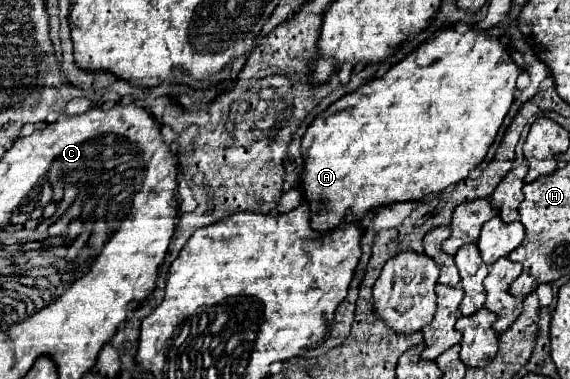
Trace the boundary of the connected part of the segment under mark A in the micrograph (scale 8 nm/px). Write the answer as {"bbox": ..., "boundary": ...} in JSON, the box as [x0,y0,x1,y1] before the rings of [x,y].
{"bbox":[302,26,522,230],"boundary":[[[444,26],[438,32],[434,32],[424,44],[420,44],[418,48],[414,48],[414,52],[410,52],[404,60],[400,60],[398,64],[394,64],[384,76],[370,80],[368,84],[360,86],[356,92],[342,96],[340,100],[336,100],[328,110],[324,110],[322,114],[316,116],[316,120],[310,124],[310,128],[306,130],[304,138],[302,138],[302,156],[304,156],[304,172],[302,172],[302,186],[304,186],[304,198],[310,202],[310,220],[312,220],[312,228],[314,230],[332,230],[342,222],[354,222],[354,220],[362,220],[364,214],[370,208],[382,206],[382,204],[390,204],[390,202],[408,202],[408,200],[420,200],[430,192],[440,192],[450,184],[458,184],[460,180],[468,178],[468,172],[472,168],[476,168],[490,144],[494,142],[498,128],[502,126],[512,102],[514,102],[514,92],[516,92],[516,78],[522,74],[520,66],[512,60],[512,54],[508,50],[506,44],[502,44],[502,40],[498,36],[490,36],[488,30],[478,30],[478,28],[468,28],[466,32],[458,32],[454,30],[454,26]]]}

